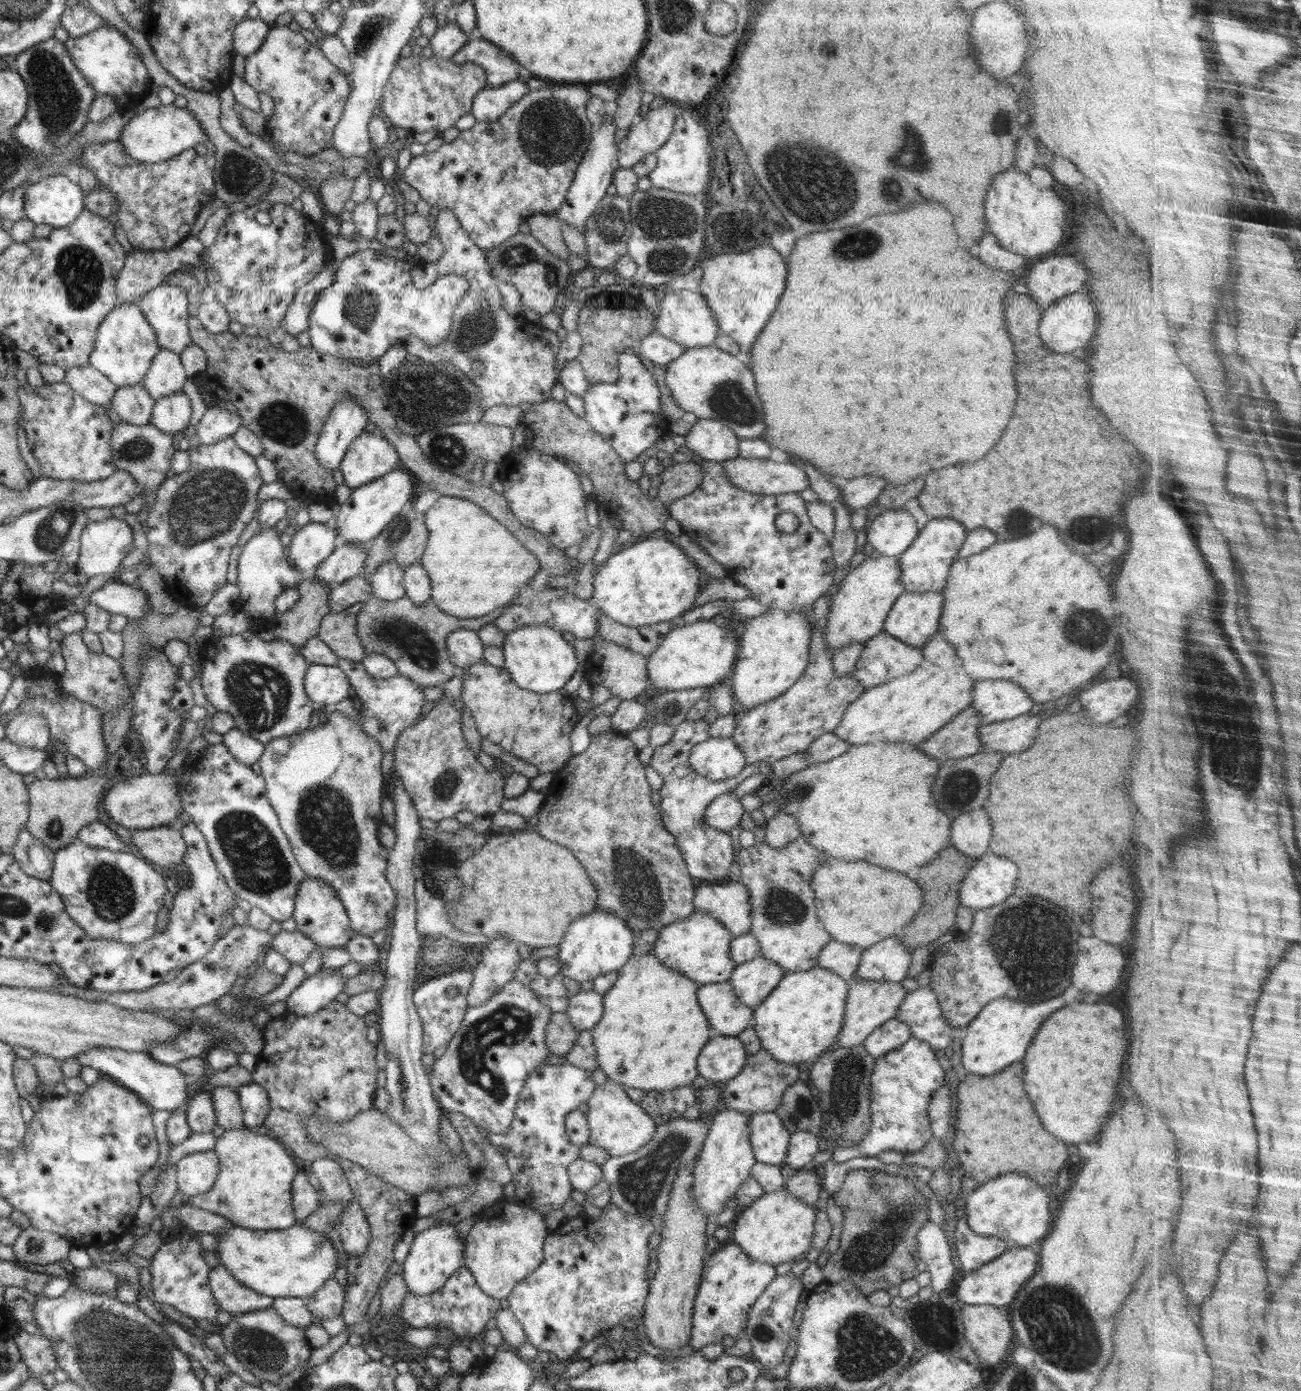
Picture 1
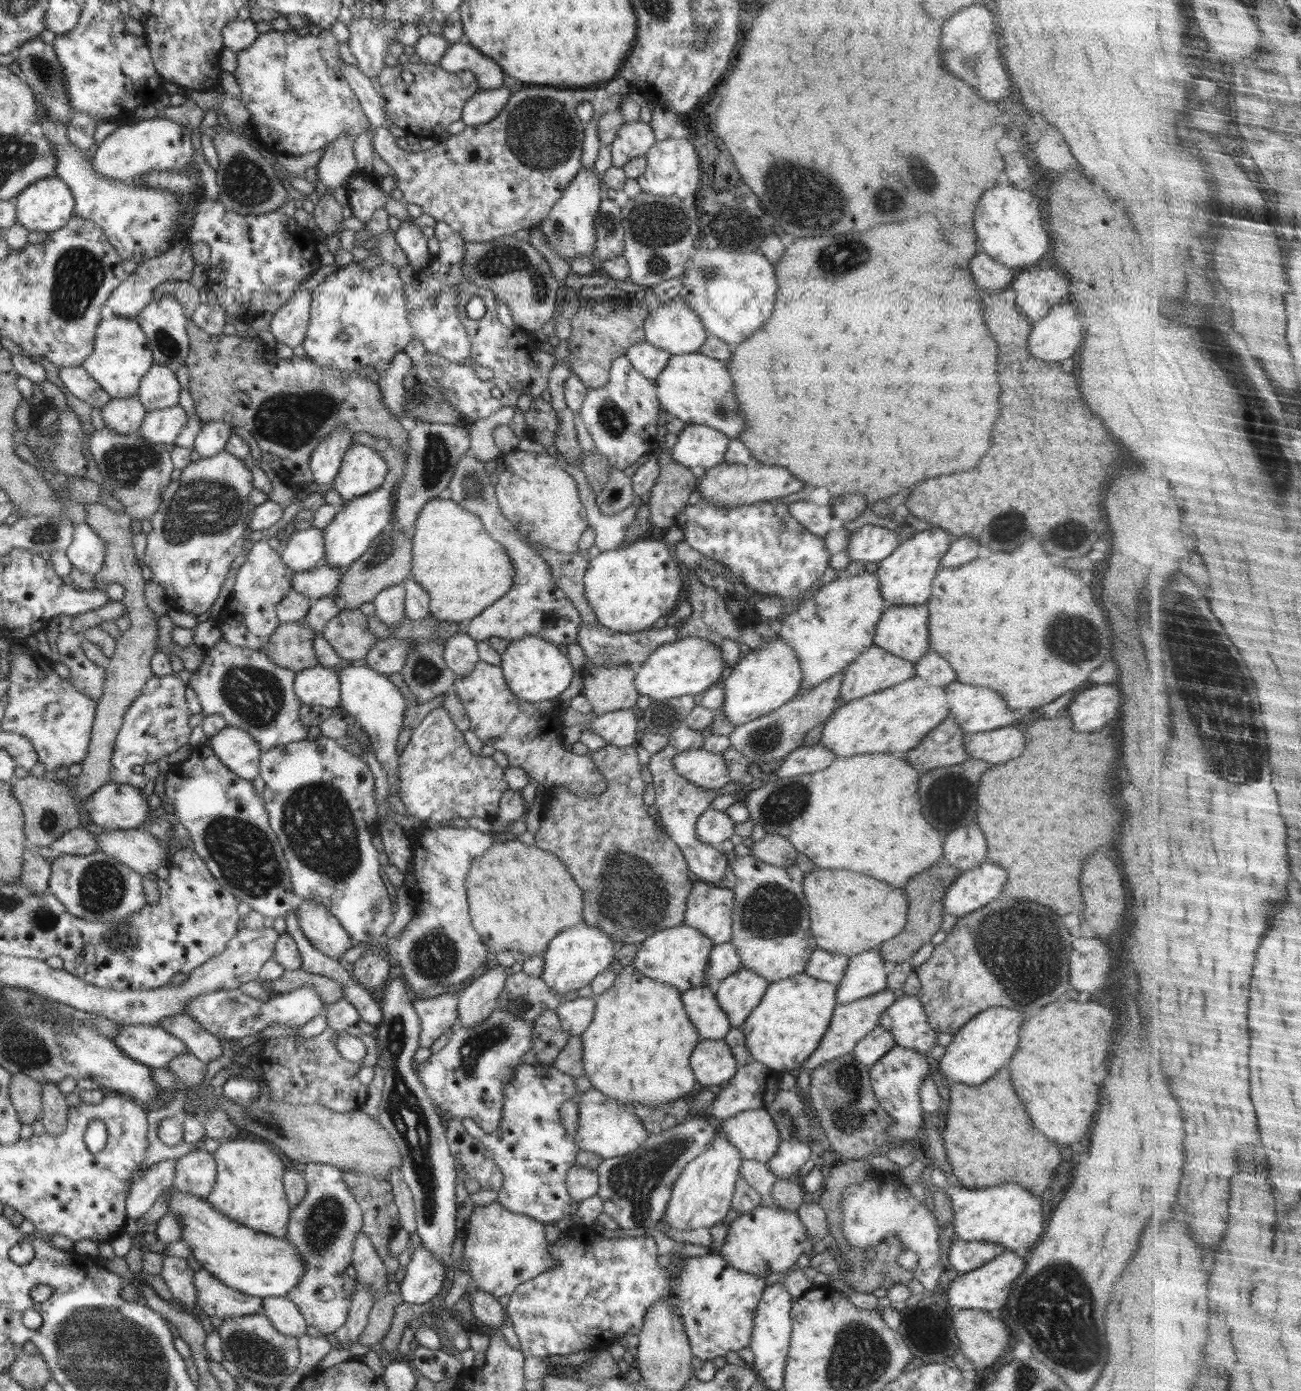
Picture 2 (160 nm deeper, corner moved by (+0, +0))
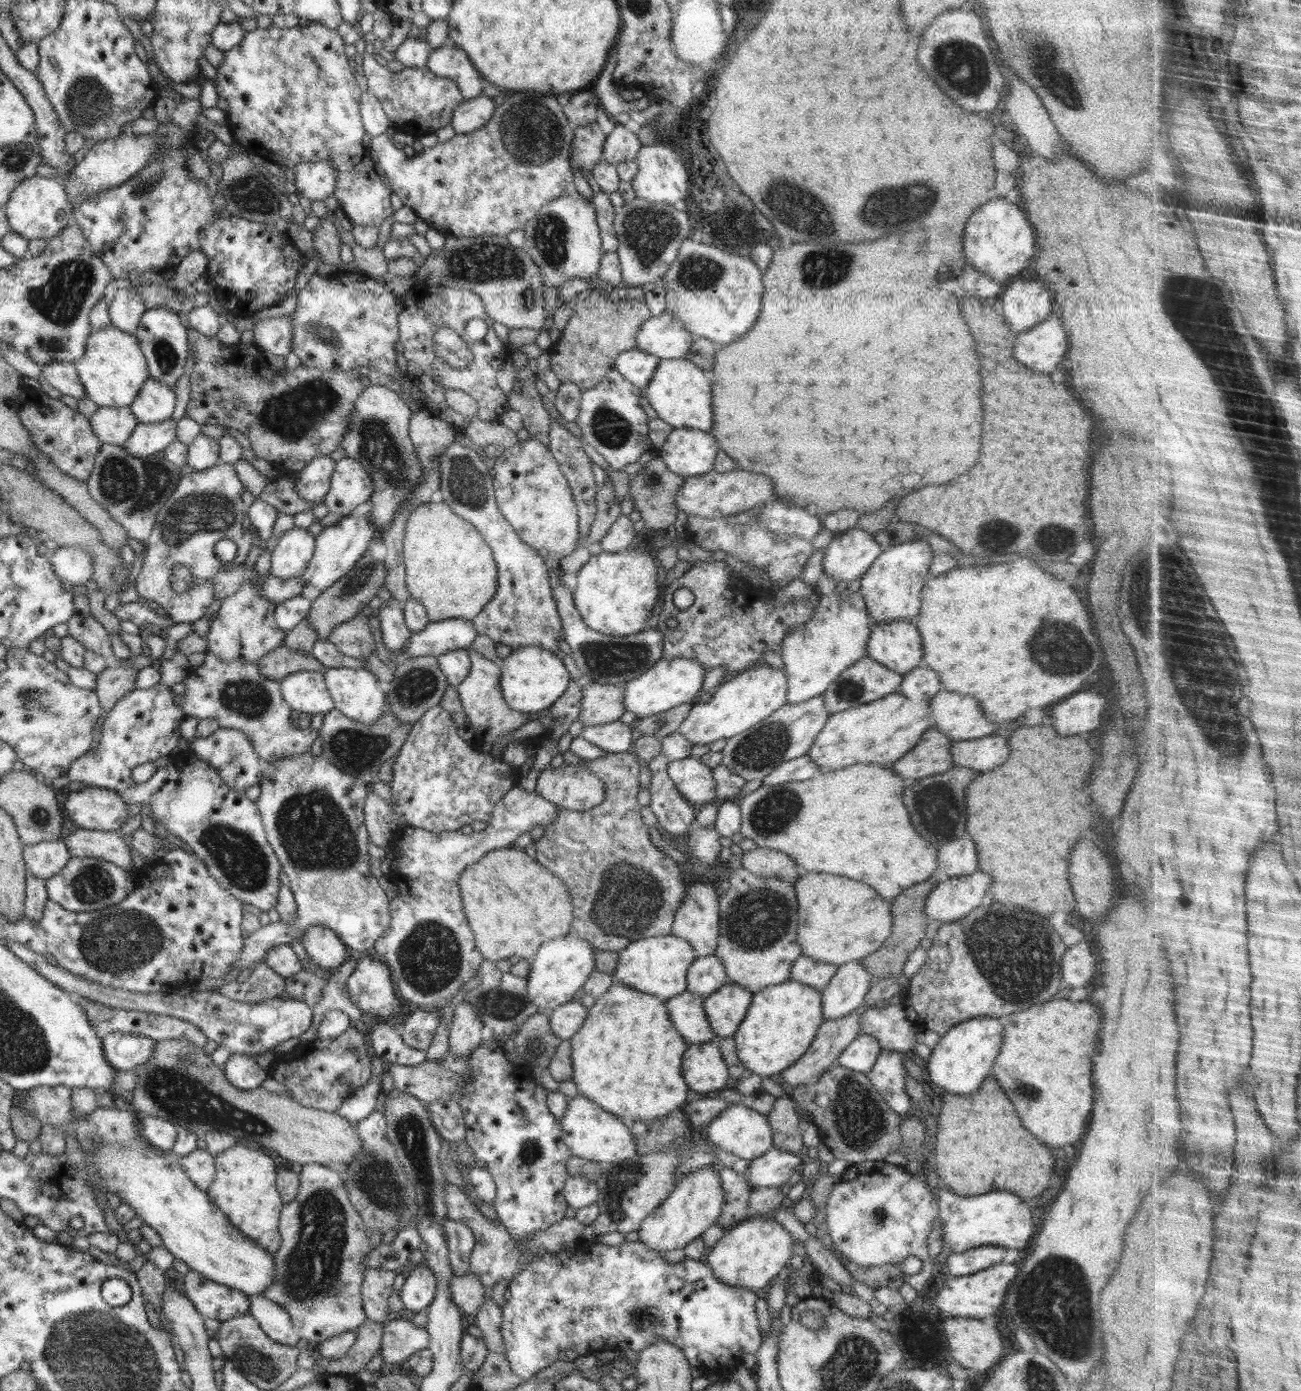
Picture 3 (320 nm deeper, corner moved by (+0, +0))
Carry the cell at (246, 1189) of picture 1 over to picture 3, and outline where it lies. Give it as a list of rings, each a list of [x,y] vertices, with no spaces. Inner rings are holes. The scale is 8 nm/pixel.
[[[235,1144],[214,1156],[214,1160],[215,1177],[207,1195],[238,1230],[268,1252],[275,1253],[281,1245],[279,1216],[284,1202],[276,1186],[274,1156],[268,1151]]]

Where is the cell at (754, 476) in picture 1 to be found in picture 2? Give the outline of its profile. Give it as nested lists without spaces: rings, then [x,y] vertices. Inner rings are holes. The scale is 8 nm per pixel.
[[[720,463],[706,470],[701,480],[695,486],[700,491],[704,502],[712,502],[717,506],[732,508],[743,504],[754,504],[756,502],[773,501],[782,496],[794,494],[804,490],[804,484],[796,480],[788,470],[757,463],[755,466],[743,464]]]

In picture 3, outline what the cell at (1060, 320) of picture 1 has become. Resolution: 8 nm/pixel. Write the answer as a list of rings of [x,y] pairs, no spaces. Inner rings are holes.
[[[1051,314],[1045,322],[1040,322],[1027,332],[1018,333],[1013,357],[1036,372],[1050,374],[1064,360],[1069,346],[1062,321]]]

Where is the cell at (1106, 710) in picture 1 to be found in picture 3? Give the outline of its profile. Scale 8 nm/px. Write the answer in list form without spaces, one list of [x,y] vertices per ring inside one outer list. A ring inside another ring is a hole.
[[[1083,691],[1069,696],[1052,705],[1048,712],[1048,720],[1052,720],[1052,726],[1058,734],[1072,736],[1080,732],[1090,732],[1100,726],[1102,714],[1106,715],[1112,706],[1110,702],[1096,692]]]

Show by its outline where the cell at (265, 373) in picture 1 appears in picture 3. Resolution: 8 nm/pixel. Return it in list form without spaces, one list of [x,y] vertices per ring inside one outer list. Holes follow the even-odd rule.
[[[189,329],[189,355],[194,358],[190,382],[190,401],[185,414],[198,424],[219,424],[239,430],[252,444],[258,459],[274,464],[279,475],[295,477],[312,459],[331,455],[339,448],[344,434],[349,432],[349,420],[354,412],[355,400],[365,390],[356,371],[328,371],[299,366],[293,372],[276,376],[272,370],[257,370],[254,357],[245,356],[238,345],[220,343],[216,336],[206,337]]]

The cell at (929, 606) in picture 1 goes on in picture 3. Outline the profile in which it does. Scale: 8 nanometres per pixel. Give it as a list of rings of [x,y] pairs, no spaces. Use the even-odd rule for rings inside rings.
[[[914,620],[872,625],[866,654],[902,675],[921,665],[924,656],[922,639]]]

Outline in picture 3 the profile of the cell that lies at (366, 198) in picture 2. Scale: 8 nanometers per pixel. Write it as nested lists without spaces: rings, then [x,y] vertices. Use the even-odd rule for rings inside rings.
[[[303,23],[301,27],[291,29],[279,28],[272,25],[266,29],[257,28],[246,32],[245,37],[238,46],[230,50],[223,51],[224,62],[219,66],[216,73],[216,92],[219,98],[224,98],[228,103],[227,124],[233,134],[233,140],[241,145],[241,148],[248,150],[257,160],[268,160],[279,163],[284,168],[292,168],[295,164],[304,161],[326,162],[329,160],[335,168],[336,184],[334,196],[339,202],[345,216],[354,224],[360,226],[380,226],[383,220],[391,216],[393,209],[390,204],[392,190],[380,181],[376,173],[376,163],[368,157],[368,149],[362,145],[362,136],[365,130],[359,110],[359,99],[361,98],[360,87],[356,85],[354,69],[349,58],[344,53],[344,43],[342,37],[338,35],[337,29],[331,29],[318,23]]]

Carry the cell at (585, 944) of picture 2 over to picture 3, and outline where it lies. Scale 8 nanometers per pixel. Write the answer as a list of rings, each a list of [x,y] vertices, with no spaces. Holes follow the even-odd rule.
[[[566,934],[564,937],[554,938],[543,942],[538,948],[535,957],[530,962],[531,967],[527,976],[528,998],[537,1006],[538,1013],[550,1013],[554,1008],[573,1000],[574,994],[578,992],[588,980],[588,975],[595,970],[594,948],[586,939]]]

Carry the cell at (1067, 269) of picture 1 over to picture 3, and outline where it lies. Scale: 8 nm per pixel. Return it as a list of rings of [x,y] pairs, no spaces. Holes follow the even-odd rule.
[[[1021,279],[1004,286],[998,298],[1000,314],[1016,333],[1024,333],[1045,322],[1056,306],[1053,291],[1040,280]]]

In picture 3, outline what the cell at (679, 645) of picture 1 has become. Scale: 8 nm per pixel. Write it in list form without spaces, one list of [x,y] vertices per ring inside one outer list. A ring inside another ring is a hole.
[[[661,658],[638,678],[633,678],[624,684],[625,695],[623,703],[625,710],[634,712],[637,718],[643,719],[653,714],[664,712],[669,708],[691,703],[700,694],[705,668],[691,658]]]

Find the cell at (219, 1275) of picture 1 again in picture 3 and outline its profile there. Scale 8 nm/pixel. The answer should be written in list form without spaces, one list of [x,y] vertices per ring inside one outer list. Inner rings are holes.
[[[189,1271],[182,1276],[180,1289],[205,1319],[223,1323],[230,1318],[249,1314],[251,1300],[248,1295],[213,1282],[198,1272]]]

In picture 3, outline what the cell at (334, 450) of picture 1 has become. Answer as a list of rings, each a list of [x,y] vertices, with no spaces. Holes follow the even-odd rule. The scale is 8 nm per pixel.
[[[330,455],[318,456],[293,477],[296,492],[307,502],[321,502],[329,491],[335,462]]]

